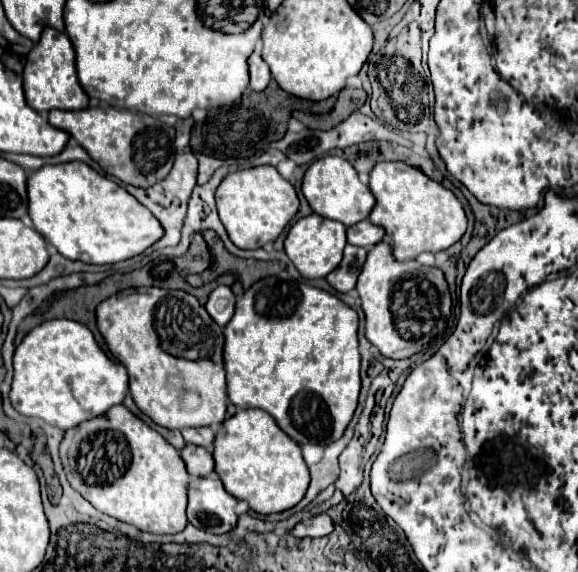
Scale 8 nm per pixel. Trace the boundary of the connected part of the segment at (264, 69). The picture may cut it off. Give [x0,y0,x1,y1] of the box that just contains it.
[248,45,270,91]

